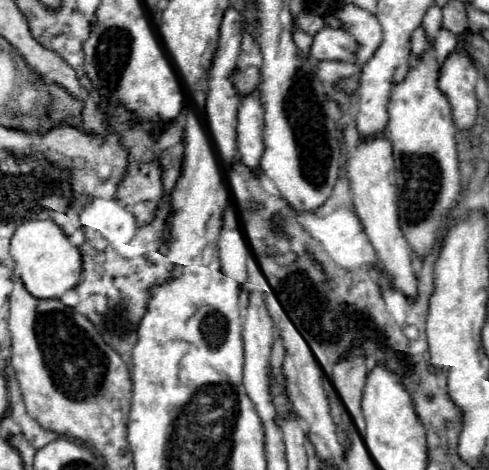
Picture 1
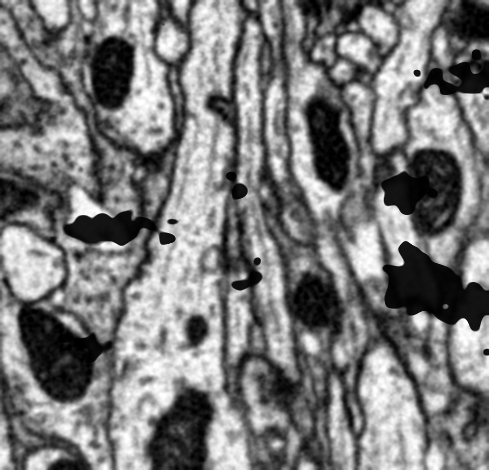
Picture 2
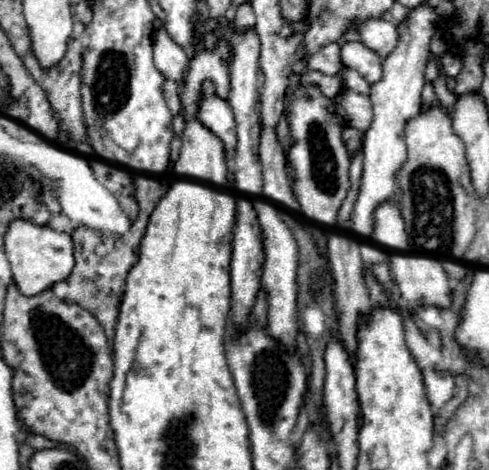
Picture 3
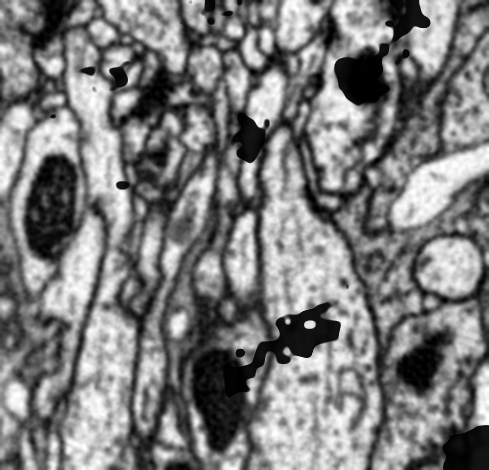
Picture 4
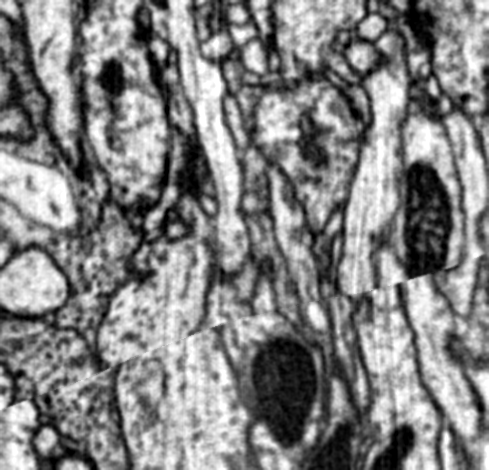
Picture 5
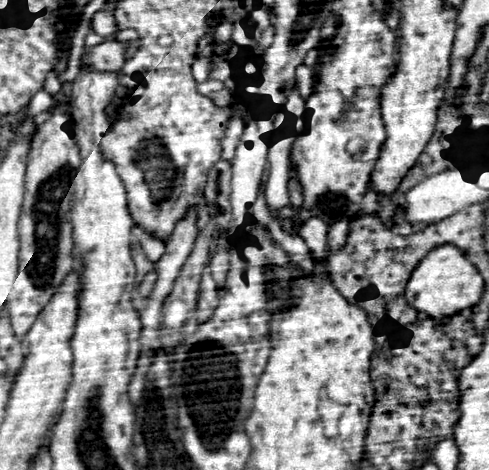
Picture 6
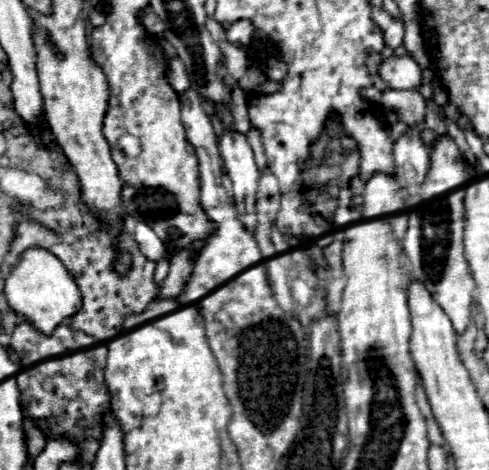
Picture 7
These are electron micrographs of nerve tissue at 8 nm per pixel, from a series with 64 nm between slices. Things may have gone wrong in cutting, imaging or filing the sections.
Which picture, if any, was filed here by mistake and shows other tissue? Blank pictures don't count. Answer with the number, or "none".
none

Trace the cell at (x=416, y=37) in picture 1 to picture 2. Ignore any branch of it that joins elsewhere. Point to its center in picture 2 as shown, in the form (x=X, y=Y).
(x=442, y=55)

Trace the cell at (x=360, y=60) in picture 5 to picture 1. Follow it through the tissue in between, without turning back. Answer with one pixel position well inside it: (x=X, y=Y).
(x=331, y=45)

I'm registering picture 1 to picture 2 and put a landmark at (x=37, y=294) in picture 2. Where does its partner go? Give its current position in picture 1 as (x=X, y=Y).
(x=53, y=295)

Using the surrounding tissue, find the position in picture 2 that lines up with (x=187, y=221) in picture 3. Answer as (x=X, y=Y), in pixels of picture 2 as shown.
(x=181, y=236)

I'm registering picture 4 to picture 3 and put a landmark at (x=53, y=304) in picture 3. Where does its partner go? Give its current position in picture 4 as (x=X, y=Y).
(x=436, y=313)

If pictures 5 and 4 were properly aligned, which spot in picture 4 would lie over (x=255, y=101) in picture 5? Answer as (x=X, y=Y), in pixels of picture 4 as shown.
(x=216, y=109)

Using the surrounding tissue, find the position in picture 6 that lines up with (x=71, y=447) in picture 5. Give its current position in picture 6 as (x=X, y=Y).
(x=422, y=461)

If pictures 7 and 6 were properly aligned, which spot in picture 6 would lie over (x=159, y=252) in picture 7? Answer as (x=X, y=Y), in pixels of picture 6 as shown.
(x=328, y=250)

